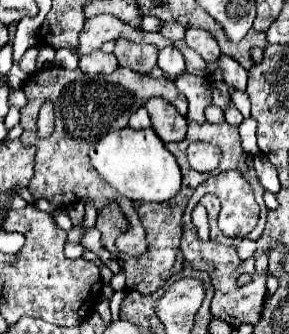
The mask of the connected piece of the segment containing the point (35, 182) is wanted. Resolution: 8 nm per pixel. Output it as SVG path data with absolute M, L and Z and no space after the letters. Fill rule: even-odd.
M51 65L51 67L45 67L41 71L35 71L27 77L27 85L23 85L23 93L27 97L27 105L21 109L21 127L23 127L23 135L21 135L21 141L23 145L27 147L35 147L35 175L29 183L29 191L35 199L47 199L53 207L71 207L75 203L91 203L97 211L101 211L103 207L111 205L111 203L117 203L121 213L125 215L125 219L129 221L129 229L123 231L119 237L117 237L117 249L125 255L133 255L133 257L141 257L147 249L147 241L145 241L144 227L137 217L137 213L133 211L132 201L122 197L111 185L107 185L97 173L95 169L89 165L89 149L109 131L113 129L123 129L127 127L127 121L129 121L129 115L135 113L141 105L147 103L147 99L151 97L161 97L161 99L167 99L171 101L171 105L177 107L177 111L181 115L187 115L187 99L183 93L179 93L179 89L165 81L165 79L153 79L149 75L139 75L127 67L117 67L111 75L87 75L79 69L75 71L69 71L69 69L63 69L63 67L57 67L57 65ZM45 101L51 101L53 103L53 109L55 109L55 131L51 137L47 139L39 139L37 137L37 117L39 117L39 109Z

